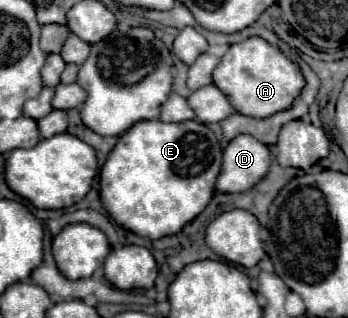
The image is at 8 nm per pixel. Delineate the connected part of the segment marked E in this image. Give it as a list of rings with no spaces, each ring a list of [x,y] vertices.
[[[142,120],[136,122],[130,130],[126,130],[112,152],[108,154],[102,170],[100,170],[100,198],[104,210],[114,218],[116,224],[126,230],[158,240],[170,234],[176,234],[194,220],[210,202],[214,194],[214,182],[220,174],[222,166],[222,150],[214,136],[214,132],[196,120],[166,124],[162,120]]]

